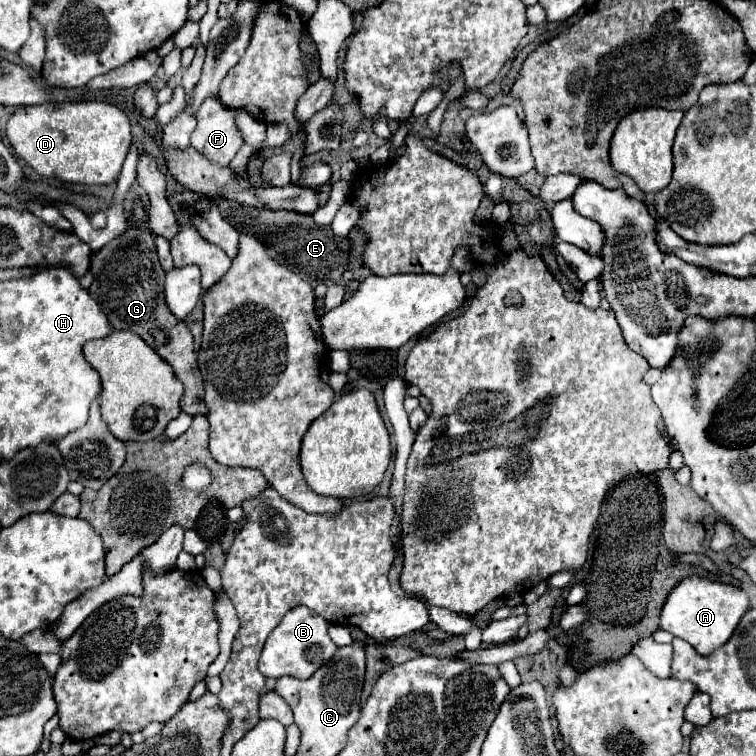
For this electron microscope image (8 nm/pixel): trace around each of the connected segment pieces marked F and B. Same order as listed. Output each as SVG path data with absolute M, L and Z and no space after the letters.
M206 100L196 118L198 126L192 132L192 148L198 150L208 162L218 166L230 164L244 144L230 112L222 108L220 100Z
M306 606L290 610L266 638L258 670L268 678L280 678L280 676L292 676L298 680L310 678L338 650L338 646L328 636L328 626L330 624L320 614L308 610Z

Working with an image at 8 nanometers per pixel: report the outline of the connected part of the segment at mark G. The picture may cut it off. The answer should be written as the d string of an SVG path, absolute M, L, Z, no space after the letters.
M142 202L134 204L130 226L104 248L92 254L90 272L94 276L90 284L90 296L106 312L114 330L130 330L138 334L158 356L162 356L174 370L176 378L184 384L184 396L180 400L182 412L206 414L206 404L202 400L202 376L194 358L194 340L184 322L180 322L168 310L164 302L164 270L156 256L154 234L146 226L146 210Z

